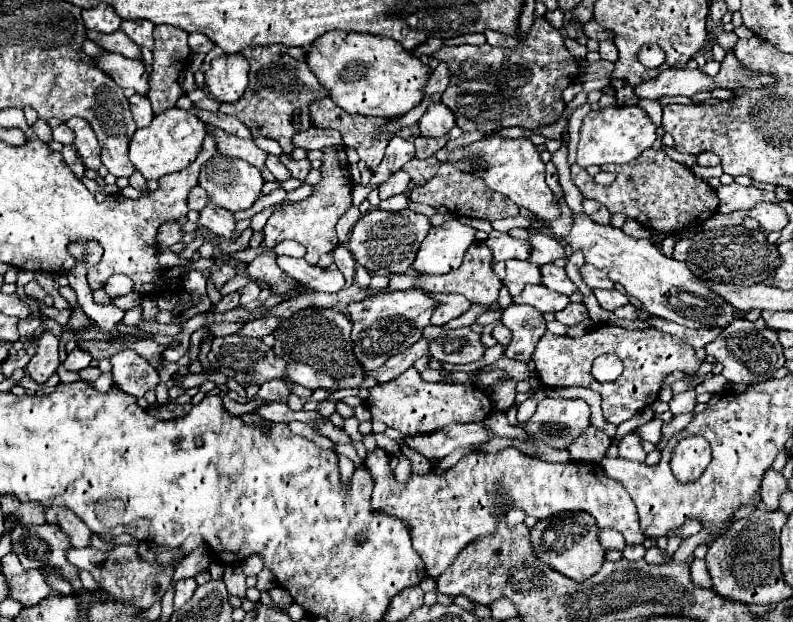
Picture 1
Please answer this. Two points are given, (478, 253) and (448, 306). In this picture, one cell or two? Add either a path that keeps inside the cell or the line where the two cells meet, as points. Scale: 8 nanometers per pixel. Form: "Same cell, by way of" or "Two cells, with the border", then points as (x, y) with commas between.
Two cells, with the border (432, 294), (458, 293), (464, 295), (467, 299), (469, 299), (469, 301), (471, 301), (472, 304)

